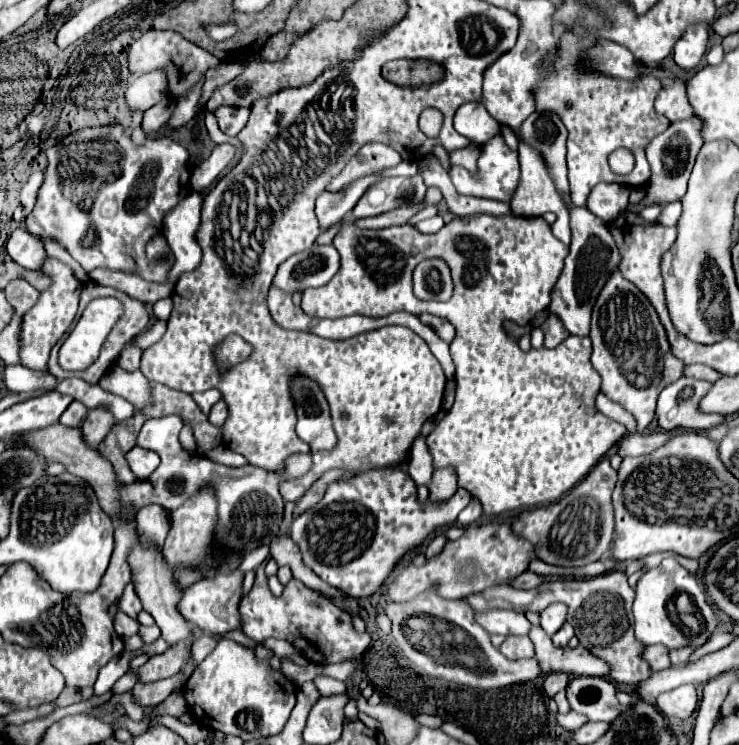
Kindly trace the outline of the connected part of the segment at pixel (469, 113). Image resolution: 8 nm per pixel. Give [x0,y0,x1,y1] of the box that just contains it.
[454,102,500,144]

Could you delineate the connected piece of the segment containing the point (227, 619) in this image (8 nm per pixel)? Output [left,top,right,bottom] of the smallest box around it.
[178,570,244,634]

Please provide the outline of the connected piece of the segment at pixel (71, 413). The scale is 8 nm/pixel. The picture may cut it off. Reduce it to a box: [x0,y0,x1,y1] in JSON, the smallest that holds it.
[60,400,88,426]

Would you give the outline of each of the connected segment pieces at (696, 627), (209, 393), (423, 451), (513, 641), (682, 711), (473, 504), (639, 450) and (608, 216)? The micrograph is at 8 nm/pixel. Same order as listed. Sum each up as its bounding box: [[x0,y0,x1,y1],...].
[[634,558,716,650],[192,388,222,414],[408,440,434,486],[500,638,534,660],[656,684,698,720],[458,498,482,526],[616,432,670,458],[586,182,630,222]]

